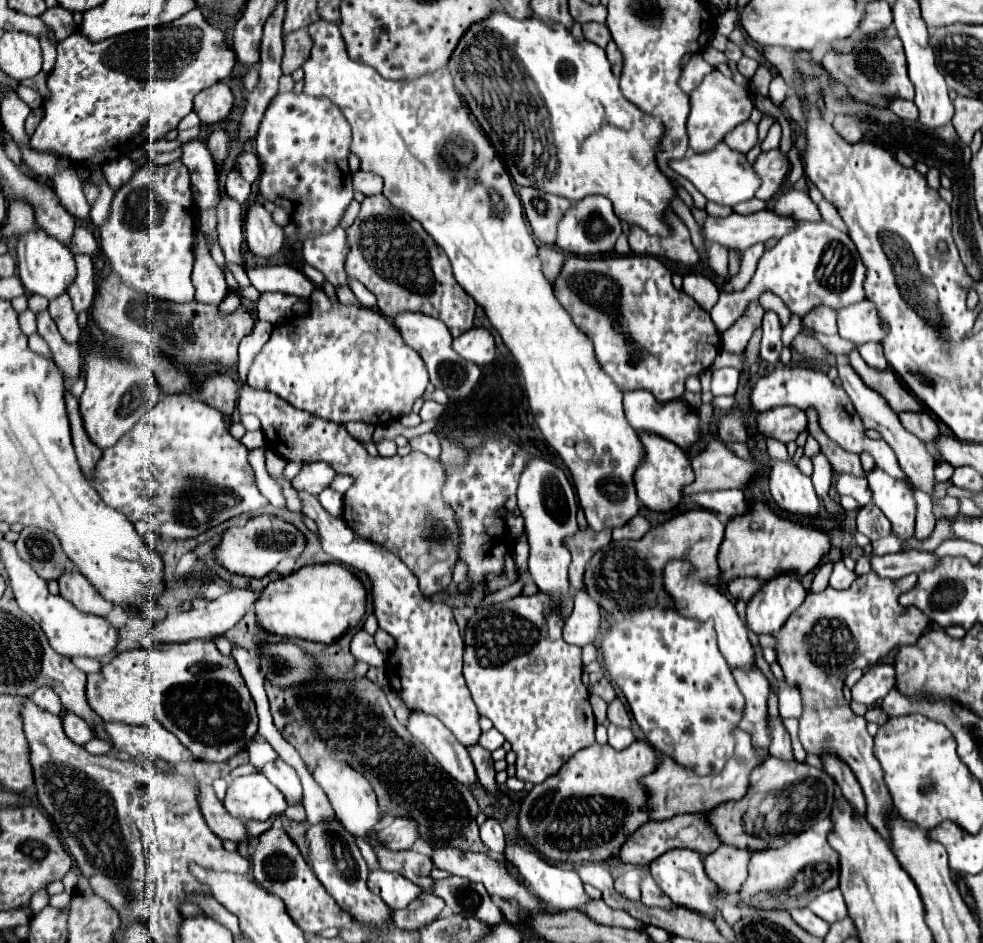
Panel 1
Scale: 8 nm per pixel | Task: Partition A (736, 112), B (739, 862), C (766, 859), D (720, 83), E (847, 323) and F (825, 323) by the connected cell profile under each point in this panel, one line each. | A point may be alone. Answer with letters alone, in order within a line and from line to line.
A D
B
C
E
F

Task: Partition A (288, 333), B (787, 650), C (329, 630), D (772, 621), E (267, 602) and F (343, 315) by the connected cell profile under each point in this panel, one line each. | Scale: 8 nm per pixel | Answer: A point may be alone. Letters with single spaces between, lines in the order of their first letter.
A F
B
C E
D

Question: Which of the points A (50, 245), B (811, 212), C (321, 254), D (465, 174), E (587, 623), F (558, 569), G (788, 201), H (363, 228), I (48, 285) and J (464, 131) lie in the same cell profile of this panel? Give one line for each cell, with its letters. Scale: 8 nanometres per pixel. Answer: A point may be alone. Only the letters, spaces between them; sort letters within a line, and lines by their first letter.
A I
B G
C
D J
E
F
H

